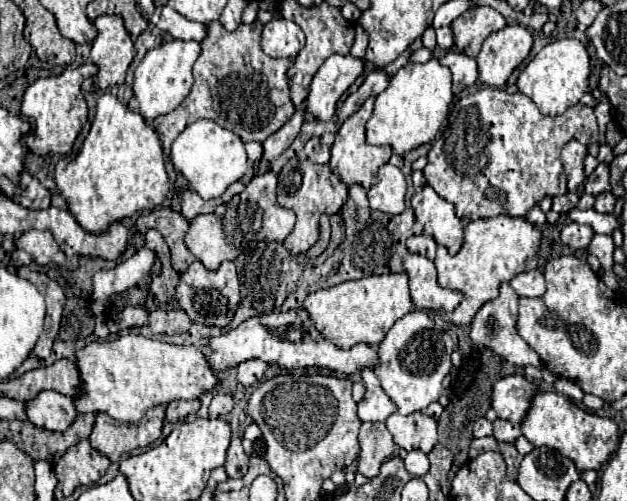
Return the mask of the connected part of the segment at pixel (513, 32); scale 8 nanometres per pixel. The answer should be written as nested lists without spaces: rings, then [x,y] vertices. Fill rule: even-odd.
[[[509,23],[505,29],[491,33],[477,55],[479,81],[491,87],[503,87],[513,69],[529,55],[531,45],[531,33],[519,23]]]

